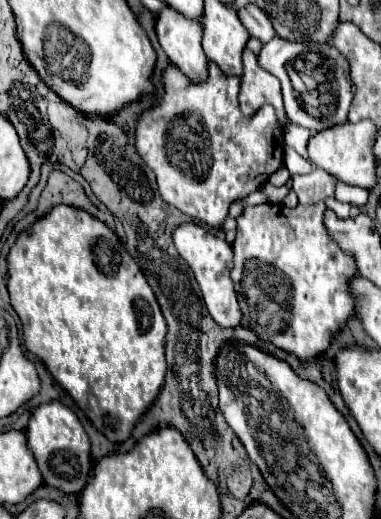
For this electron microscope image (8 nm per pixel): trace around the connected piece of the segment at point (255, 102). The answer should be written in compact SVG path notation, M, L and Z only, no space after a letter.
M244 49L242 59L244 59L244 75L242 75L242 85L240 85L242 113L252 115L254 111L260 109L262 103L270 103L276 109L278 121L286 123L278 79L258 65L256 55L250 49Z

